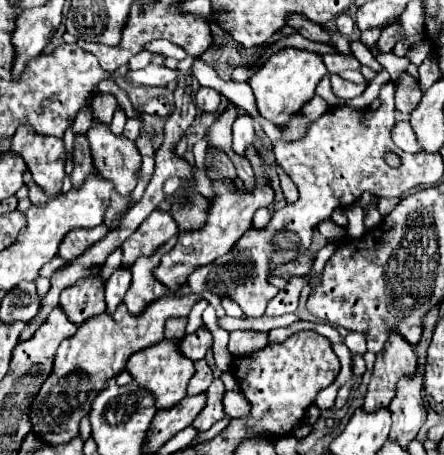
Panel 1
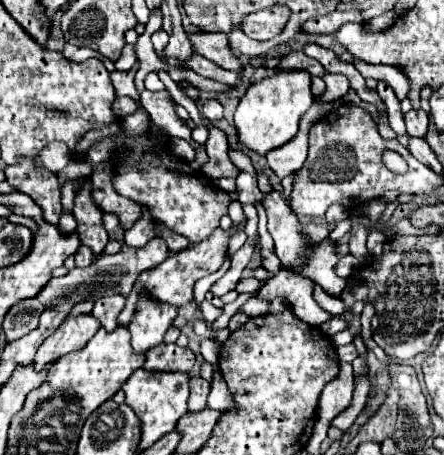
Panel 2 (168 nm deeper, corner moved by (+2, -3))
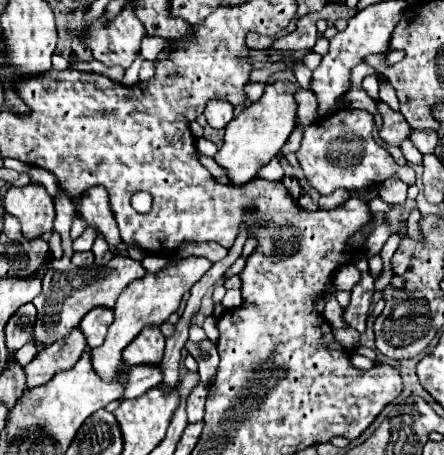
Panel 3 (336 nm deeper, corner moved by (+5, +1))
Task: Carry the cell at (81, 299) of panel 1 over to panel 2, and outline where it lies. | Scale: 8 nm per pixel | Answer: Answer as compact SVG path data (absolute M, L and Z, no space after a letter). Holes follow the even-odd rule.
M91 314L67 316L59 324L59 328L39 346L35 356L35 368L43 368L45 364L57 360L59 356L83 348L99 328L101 328L99 320L95 320L95 316Z

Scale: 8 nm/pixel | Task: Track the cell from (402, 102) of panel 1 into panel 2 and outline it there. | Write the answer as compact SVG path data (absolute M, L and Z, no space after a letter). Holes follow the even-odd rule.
M411 110L403 116L405 126L407 126L407 134L409 136L425 136L427 134L427 112L423 110Z

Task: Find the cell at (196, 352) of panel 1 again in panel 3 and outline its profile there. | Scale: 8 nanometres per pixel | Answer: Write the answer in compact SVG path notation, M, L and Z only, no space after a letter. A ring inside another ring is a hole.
M128 368L128 382L124 386L122 400L138 398L150 388L160 384L160 368Z

